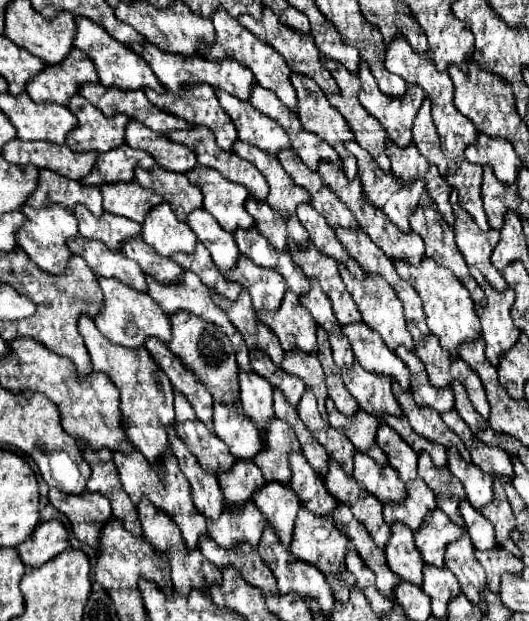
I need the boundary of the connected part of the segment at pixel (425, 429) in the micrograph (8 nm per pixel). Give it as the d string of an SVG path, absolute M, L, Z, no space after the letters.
M394 385L394 393L396 393L396 399L398 399L398 403L400 403L406 419L410 421L412 429L414 429L420 437L424 437L424 439L428 439L428 441L434 441L434 443L440 443L440 445L444 445L446 449L448 449L448 447L456 447L456 449L460 451L460 455L462 455L468 463L472 463L472 461L470 461L472 457L468 455L466 445L456 437L456 433L452 433L452 431L444 425L444 421L440 419L438 413L432 413L432 409L420 409L420 407L412 401L412 395L410 395L410 393L402 393L400 389L396 389L396 385Z

